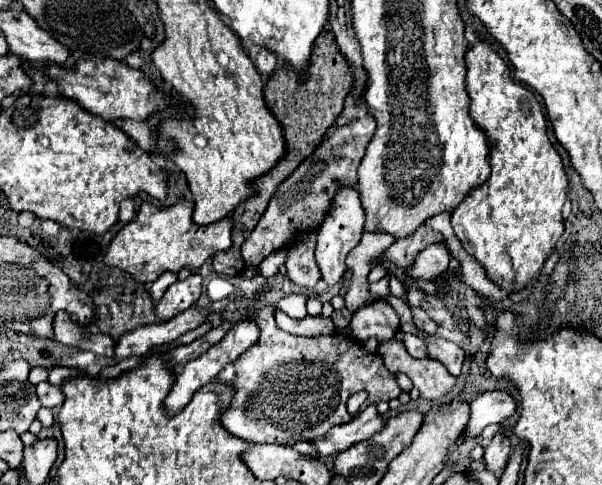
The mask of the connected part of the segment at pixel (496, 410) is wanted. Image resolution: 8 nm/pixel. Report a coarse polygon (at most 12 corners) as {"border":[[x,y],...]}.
{"border":[[483,392],[471,402],[467,436],[497,426],[515,412],[507,392]]}

